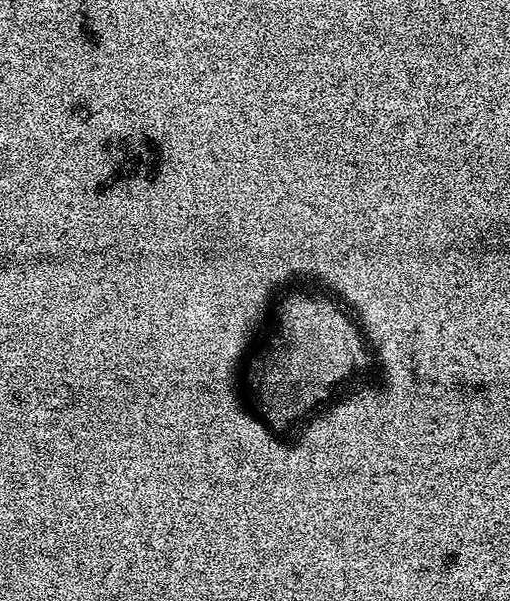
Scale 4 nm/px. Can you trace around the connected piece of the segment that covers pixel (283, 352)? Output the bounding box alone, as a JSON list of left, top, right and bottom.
[259,293,371,429]

